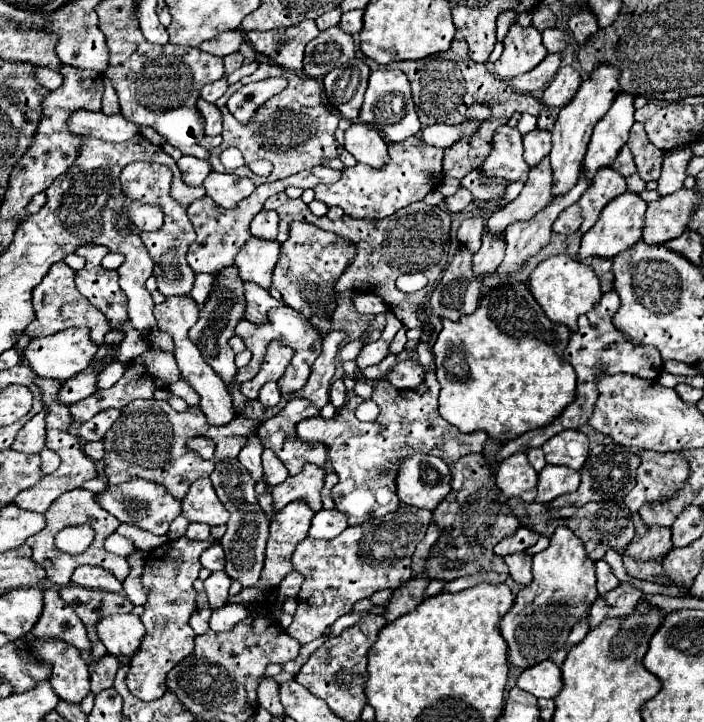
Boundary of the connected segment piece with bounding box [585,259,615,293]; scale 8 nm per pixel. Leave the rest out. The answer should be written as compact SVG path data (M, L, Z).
M585 259L585 263L589 265L589 267L593 267L593 271L597 273L597 277L601 279L601 289L603 289L603 293L609 293L609 291L613 291L613 271L611 271L611 261L607 261L607 259Z

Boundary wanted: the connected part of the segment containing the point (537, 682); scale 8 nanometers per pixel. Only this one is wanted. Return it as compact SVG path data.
M547 659L545 663L539 663L537 667L523 671L517 679L517 685L539 699L553 699L563 689L561 669Z

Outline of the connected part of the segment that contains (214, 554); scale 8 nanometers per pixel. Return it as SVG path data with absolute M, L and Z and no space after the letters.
M213 545L209 547L203 555L201 555L201 565L209 571L221 571L225 567L225 555L223 555L223 549L221 545Z

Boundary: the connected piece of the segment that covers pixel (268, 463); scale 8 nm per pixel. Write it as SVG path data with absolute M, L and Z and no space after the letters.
M265 449L263 451L263 467L265 467L265 481L267 485L275 487L279 485L281 481L285 481L285 477L289 475L285 471L285 465L281 463L281 459L271 451L271 449Z

